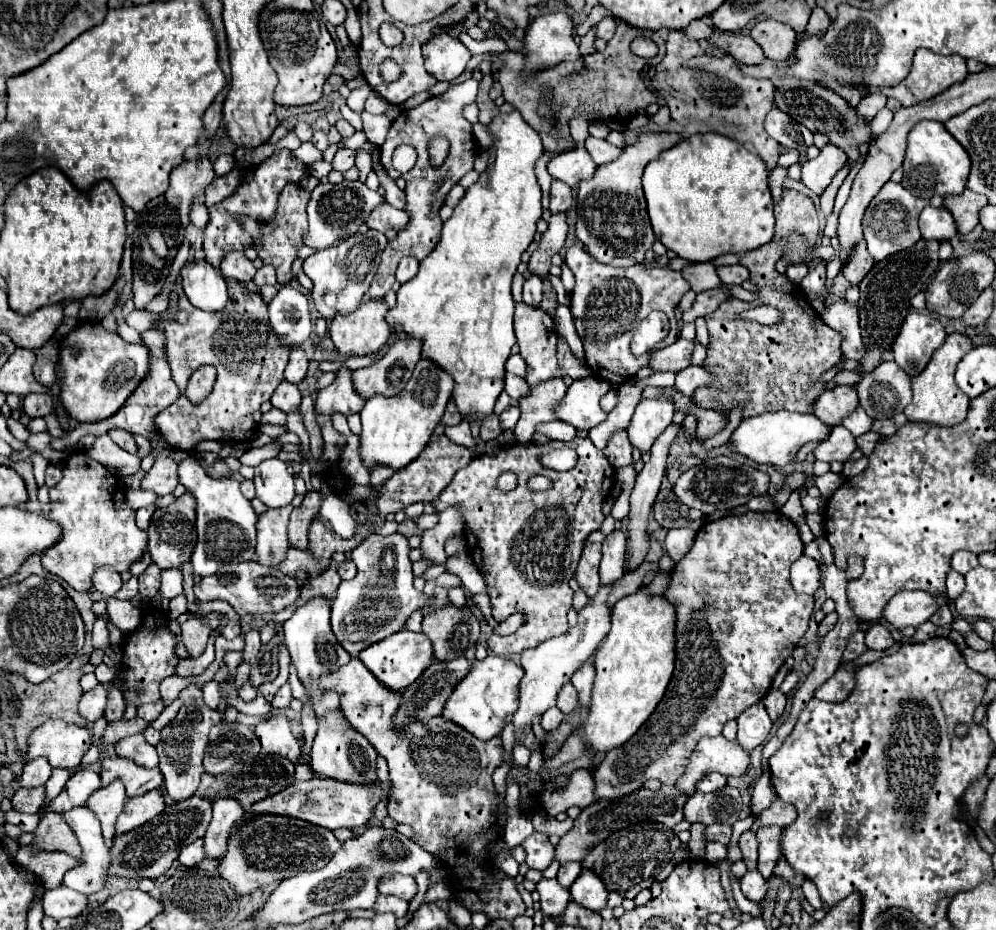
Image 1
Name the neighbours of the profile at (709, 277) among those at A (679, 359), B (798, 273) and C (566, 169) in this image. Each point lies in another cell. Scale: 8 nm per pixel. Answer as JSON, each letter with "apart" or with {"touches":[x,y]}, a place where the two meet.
{"A":"apart","B":"apart","C":"apart"}

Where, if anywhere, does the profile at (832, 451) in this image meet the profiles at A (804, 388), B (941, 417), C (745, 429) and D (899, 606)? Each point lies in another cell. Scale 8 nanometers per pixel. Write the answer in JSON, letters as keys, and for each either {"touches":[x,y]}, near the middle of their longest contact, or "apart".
{"A":"apart","B":"apart","C":{"touches":[827,436]},"D":"apart"}

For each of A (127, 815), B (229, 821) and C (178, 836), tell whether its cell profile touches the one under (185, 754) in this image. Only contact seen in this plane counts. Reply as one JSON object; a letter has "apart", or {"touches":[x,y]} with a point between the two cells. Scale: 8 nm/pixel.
{"A":{"touches":[164,793]},"B":"apart","C":{"touches":[182,800]}}

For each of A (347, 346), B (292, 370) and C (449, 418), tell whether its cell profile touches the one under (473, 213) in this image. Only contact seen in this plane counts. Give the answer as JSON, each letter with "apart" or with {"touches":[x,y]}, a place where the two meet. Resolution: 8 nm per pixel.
{"A":{"touches":[386,319]},"B":"apart","C":{"touches":[457,408]}}

